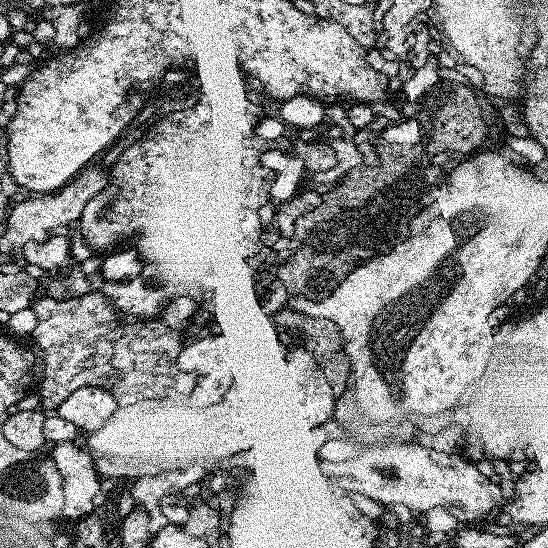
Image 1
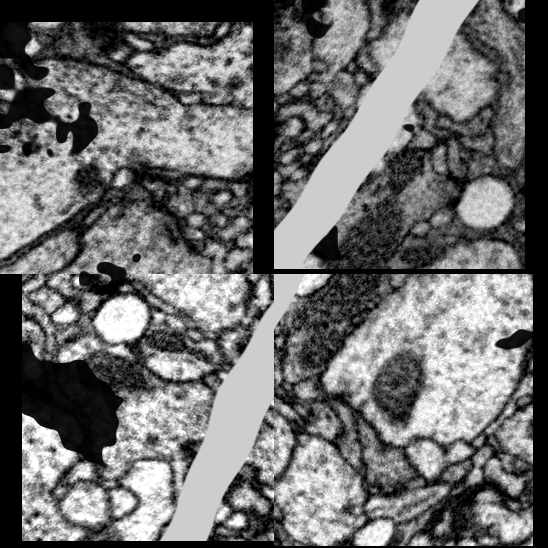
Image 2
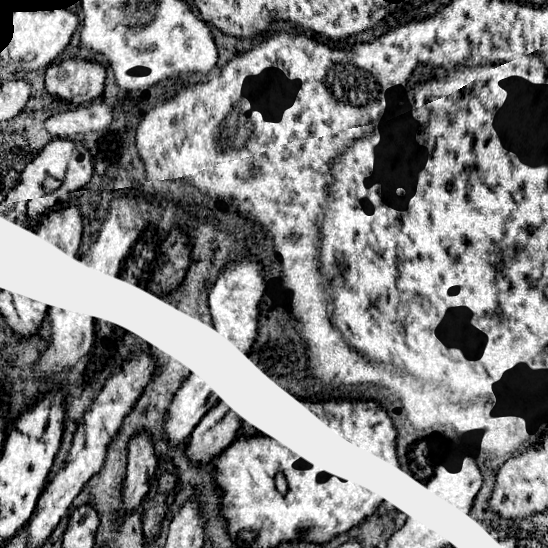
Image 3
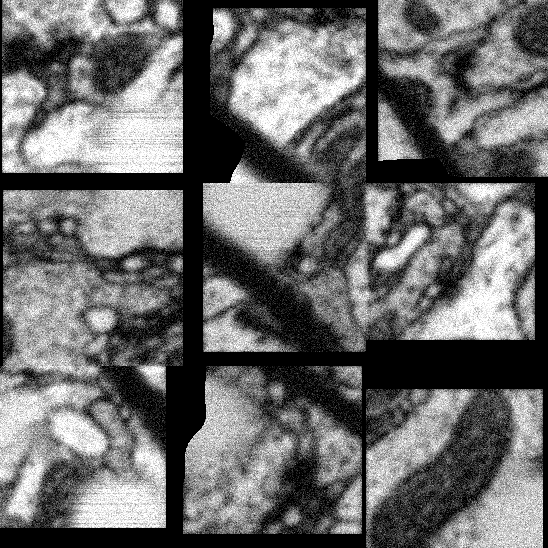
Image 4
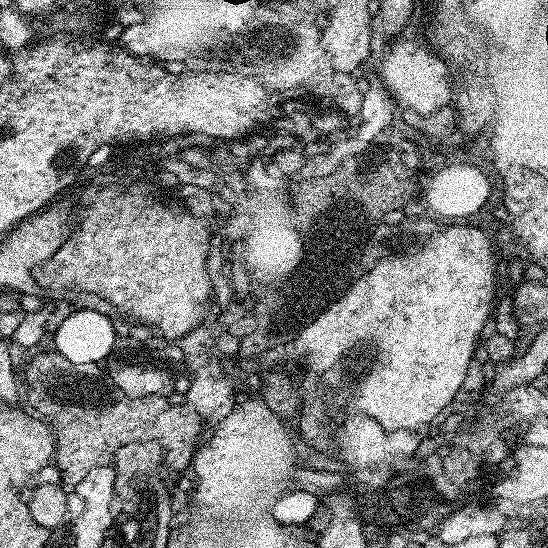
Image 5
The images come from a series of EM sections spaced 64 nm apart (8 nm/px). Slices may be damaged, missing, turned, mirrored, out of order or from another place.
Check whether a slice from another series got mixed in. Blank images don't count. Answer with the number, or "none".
3

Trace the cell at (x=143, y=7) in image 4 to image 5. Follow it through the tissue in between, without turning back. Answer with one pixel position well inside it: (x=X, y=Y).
(x=49, y=505)

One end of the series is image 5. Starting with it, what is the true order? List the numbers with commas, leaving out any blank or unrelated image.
5, 2, 1, 4

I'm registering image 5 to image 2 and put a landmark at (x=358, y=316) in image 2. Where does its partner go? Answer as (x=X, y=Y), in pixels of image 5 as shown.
(x=333, y=294)

